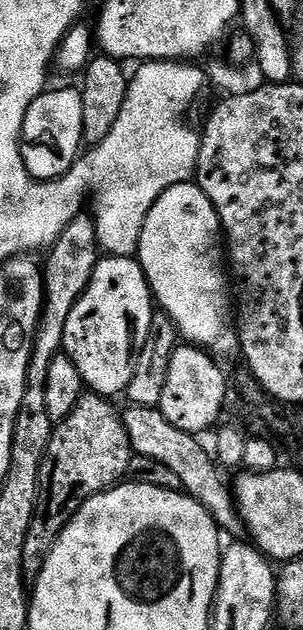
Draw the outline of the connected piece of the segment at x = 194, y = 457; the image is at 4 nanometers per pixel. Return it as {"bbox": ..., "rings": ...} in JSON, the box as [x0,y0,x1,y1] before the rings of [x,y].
{"bbox":[121,406,245,540],"rings":[[[137,406],[128,407],[123,410],[121,417],[127,435],[130,438],[132,451],[139,455],[161,464],[169,470],[180,482],[180,487],[191,497],[198,500],[207,511],[220,531],[233,540],[240,539],[245,532],[245,527],[238,513],[238,507],[234,505],[232,493],[229,491],[220,476],[220,469],[216,461],[201,446],[201,441],[196,435],[181,432],[179,428],[173,427],[164,418],[164,414],[158,407]]]}

